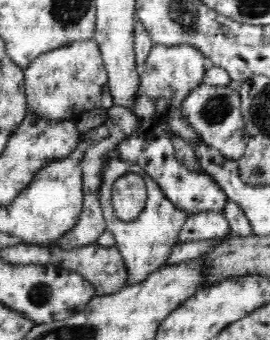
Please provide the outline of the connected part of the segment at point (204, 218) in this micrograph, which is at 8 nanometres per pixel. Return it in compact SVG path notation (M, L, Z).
M216 211L194 213L188 216L179 234L179 242L206 241L231 234L230 223L224 214Z

